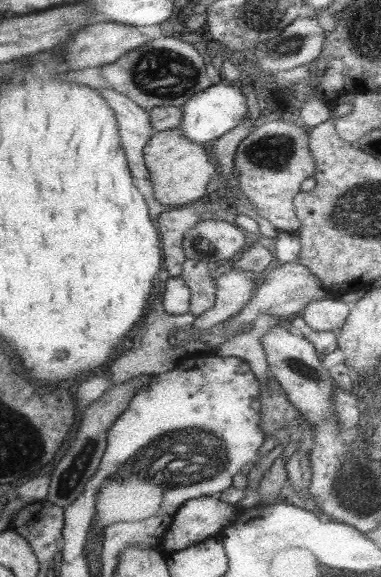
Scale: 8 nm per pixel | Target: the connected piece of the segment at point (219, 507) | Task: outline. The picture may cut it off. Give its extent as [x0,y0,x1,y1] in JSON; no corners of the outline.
[159,495,236,553]

